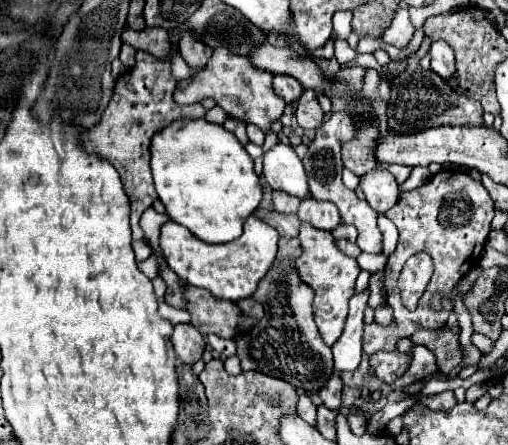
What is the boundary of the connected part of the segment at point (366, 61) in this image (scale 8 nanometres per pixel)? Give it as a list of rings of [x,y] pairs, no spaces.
[[[372,53],[358,54],[355,59],[346,63],[349,67],[361,66],[364,68],[374,68],[378,73],[382,72],[382,66],[376,62],[376,58]]]

